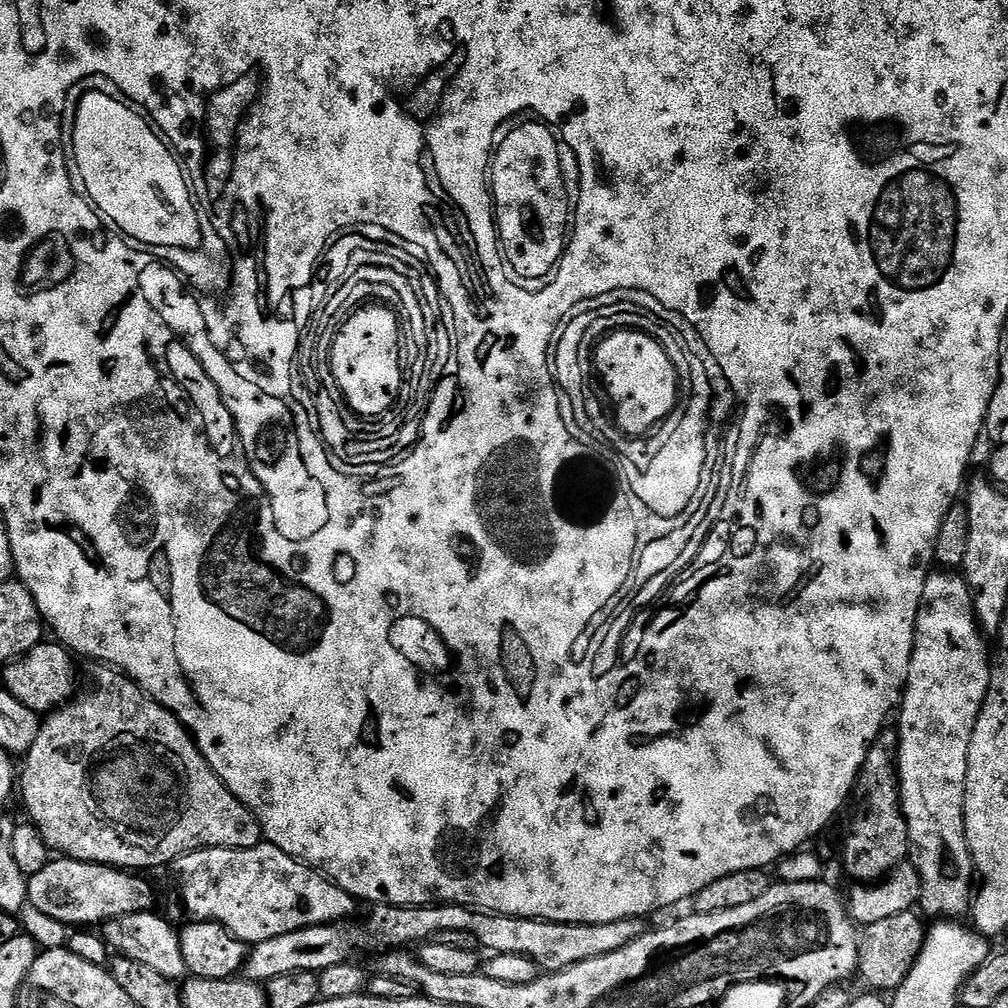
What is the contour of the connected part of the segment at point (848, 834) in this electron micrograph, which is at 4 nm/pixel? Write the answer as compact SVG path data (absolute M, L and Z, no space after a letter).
M895 731L881 732L867 752L866 762L860 771L860 813L845 826L844 841L840 844L840 860L856 882L877 883L891 875L908 857L909 830L900 809L899 771L895 758L897 747L898 736Z

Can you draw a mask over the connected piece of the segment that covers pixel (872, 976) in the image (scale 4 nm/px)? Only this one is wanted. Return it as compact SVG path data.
M915 911L894 914L867 925L860 936L859 975L869 984L869 989L880 994L892 994L902 986L910 974L926 939L926 924Z

